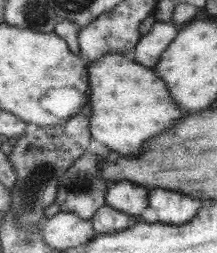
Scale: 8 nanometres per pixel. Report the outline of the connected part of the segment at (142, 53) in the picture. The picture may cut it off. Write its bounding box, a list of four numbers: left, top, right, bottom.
[132,21,180,68]

